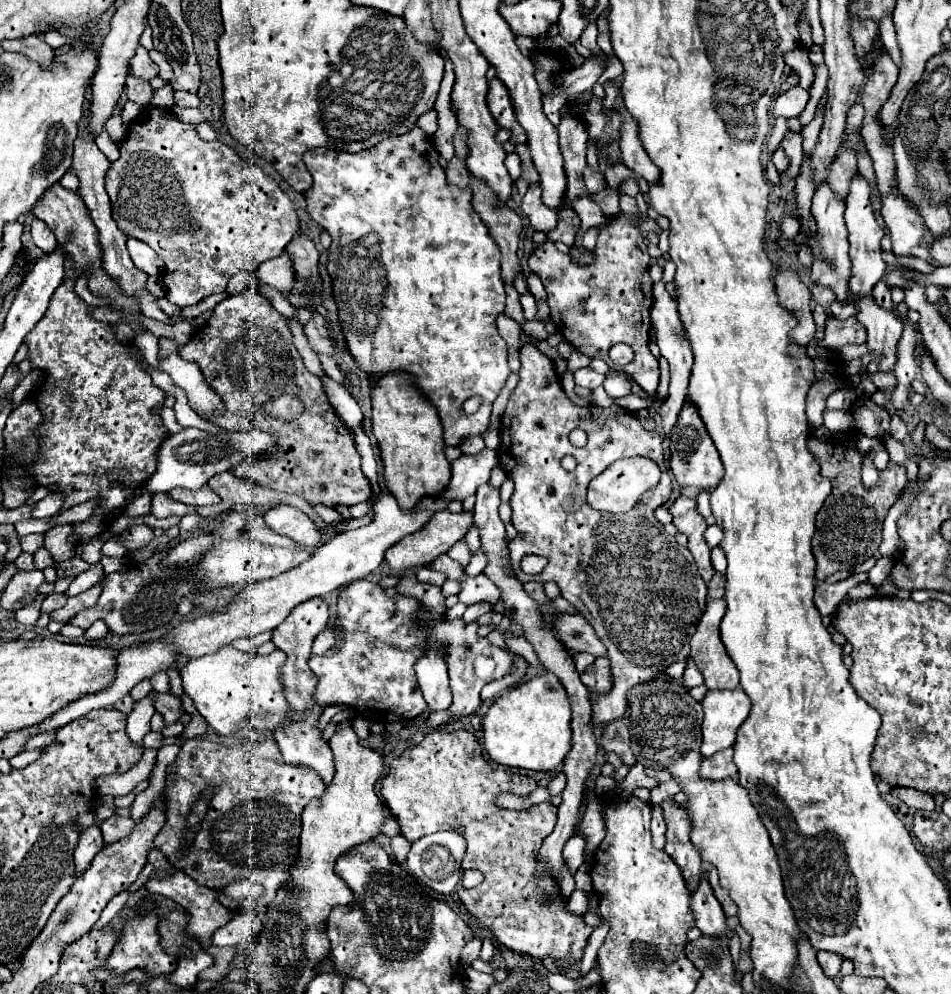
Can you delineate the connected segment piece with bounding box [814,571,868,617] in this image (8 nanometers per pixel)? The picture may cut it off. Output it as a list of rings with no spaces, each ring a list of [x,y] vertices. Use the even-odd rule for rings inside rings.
[[[868,571],[852,575],[848,579],[828,583],[828,581],[816,581],[816,595],[814,595],[814,605],[820,611],[820,615],[832,615],[842,601],[848,599],[848,591],[862,581],[868,579]]]

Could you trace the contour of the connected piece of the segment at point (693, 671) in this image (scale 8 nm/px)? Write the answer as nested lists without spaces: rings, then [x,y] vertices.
[[[688,659],[686,661],[688,665],[686,665],[686,671],[684,671],[684,685],[690,689],[690,687],[696,687],[696,685],[702,685],[704,683],[704,679],[700,677],[700,673],[698,673],[698,669],[696,669],[696,665],[694,665],[694,661],[692,659]]]

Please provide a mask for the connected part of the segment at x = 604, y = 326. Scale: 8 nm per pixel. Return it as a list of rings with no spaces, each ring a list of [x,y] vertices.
[[[620,213],[612,217],[608,225],[600,227],[596,247],[592,251],[590,265],[576,265],[572,257],[560,253],[554,241],[538,245],[528,267],[536,273],[548,293],[550,319],[556,331],[582,351],[590,359],[608,359],[608,347],[614,343],[628,343],[634,349],[634,359],[622,367],[644,391],[646,395],[662,403],[664,399],[656,393],[658,387],[658,359],[650,353],[650,307],[652,307],[652,279],[648,273],[650,255],[646,251],[646,239],[640,233],[642,213]]]

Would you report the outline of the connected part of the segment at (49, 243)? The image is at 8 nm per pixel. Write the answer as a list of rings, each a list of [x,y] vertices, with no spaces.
[[[34,219],[32,221],[32,241],[36,247],[40,247],[44,253],[52,253],[58,245],[56,245],[56,239],[54,239],[54,233],[50,231],[50,227],[40,221],[40,219]]]

